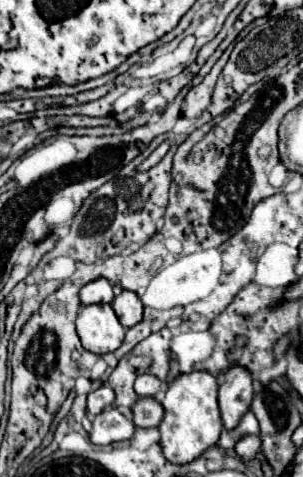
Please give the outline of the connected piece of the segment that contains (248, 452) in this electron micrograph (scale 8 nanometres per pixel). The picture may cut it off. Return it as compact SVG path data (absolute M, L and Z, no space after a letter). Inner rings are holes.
M247 436L235 446L237 456L243 460L253 460L259 450L261 450L261 436Z

